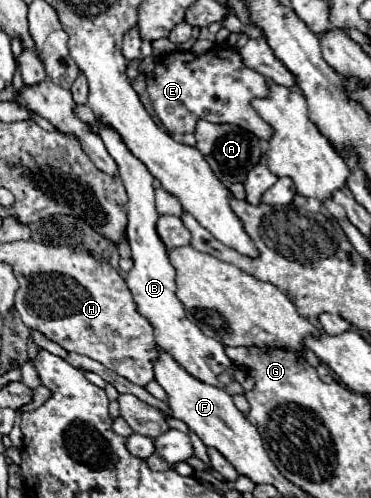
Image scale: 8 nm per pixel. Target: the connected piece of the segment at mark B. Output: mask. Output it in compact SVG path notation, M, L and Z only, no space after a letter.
M99 125L99 135L109 155L117 163L119 179L123 181L129 197L127 237L133 249L133 269L127 273L127 287L137 305L137 313L151 323L155 341L159 341L159 345L163 345L163 349L167 349L179 361L179 365L183 365L193 377L199 377L199 381L215 387L223 387L219 385L217 375L231 365L231 359L225 355L223 345L219 341L205 337L201 329L187 319L183 303L177 299L175 292L176 270L169 263L163 245L159 245L159 237L155 237L155 217L159 215L155 211L155 199L153 199L153 177L151 173L147 173L147 167L137 157L131 157L131 153L127 153L127 147L123 145L123 141L119 141L119 137L115 137L115 133L111 133L111 129L103 129Z

